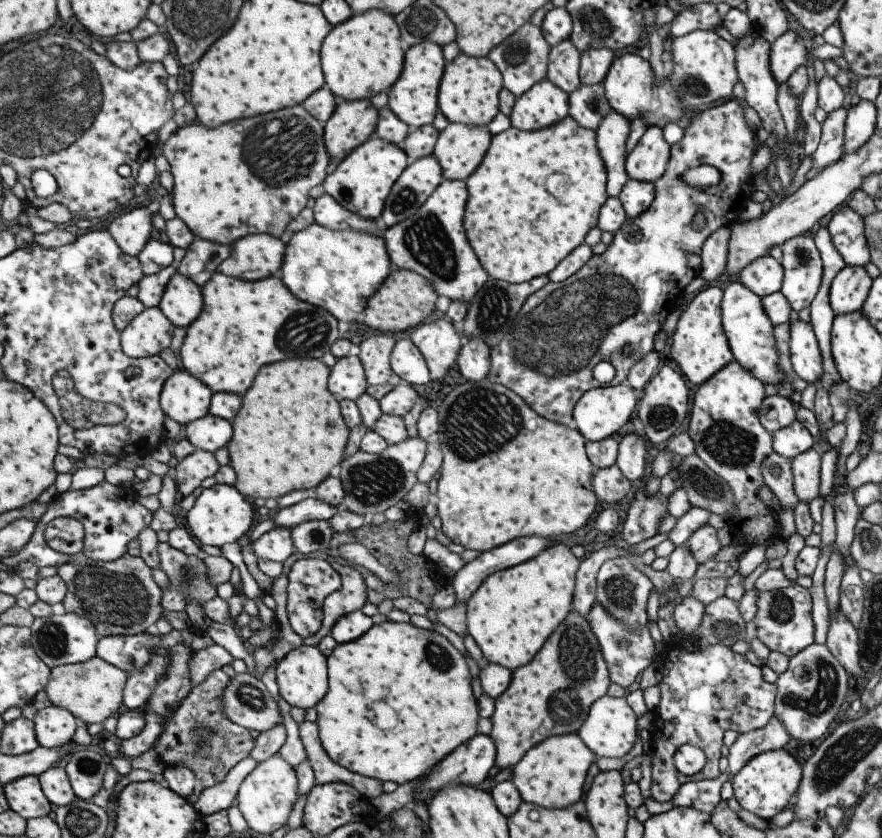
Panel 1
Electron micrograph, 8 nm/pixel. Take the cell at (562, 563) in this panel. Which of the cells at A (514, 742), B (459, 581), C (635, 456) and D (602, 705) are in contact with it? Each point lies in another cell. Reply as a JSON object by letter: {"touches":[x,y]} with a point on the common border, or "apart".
{"A":{"touches":[543,642]},"B":{"touches":[504,568]},"C":"apart","D":"apart"}

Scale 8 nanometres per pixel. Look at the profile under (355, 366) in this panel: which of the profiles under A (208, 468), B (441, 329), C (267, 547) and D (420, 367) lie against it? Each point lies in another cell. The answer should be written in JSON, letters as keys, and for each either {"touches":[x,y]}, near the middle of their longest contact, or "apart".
{"A":"apart","B":"apart","C":"apart","D":"apart"}

